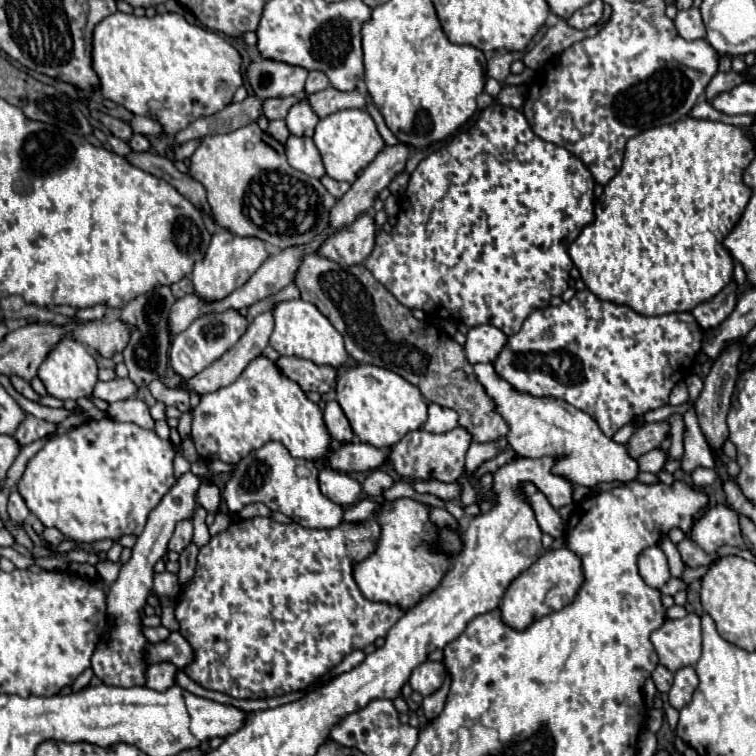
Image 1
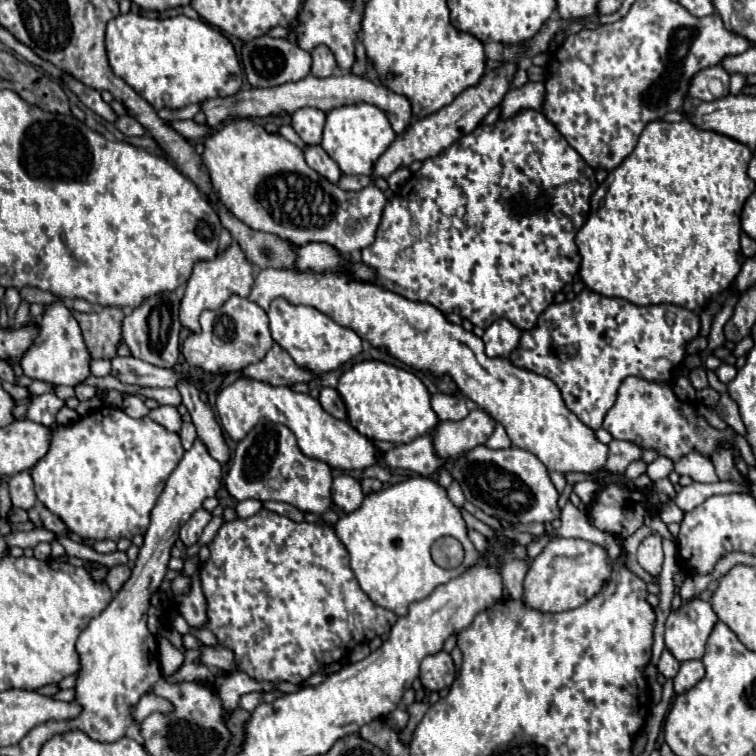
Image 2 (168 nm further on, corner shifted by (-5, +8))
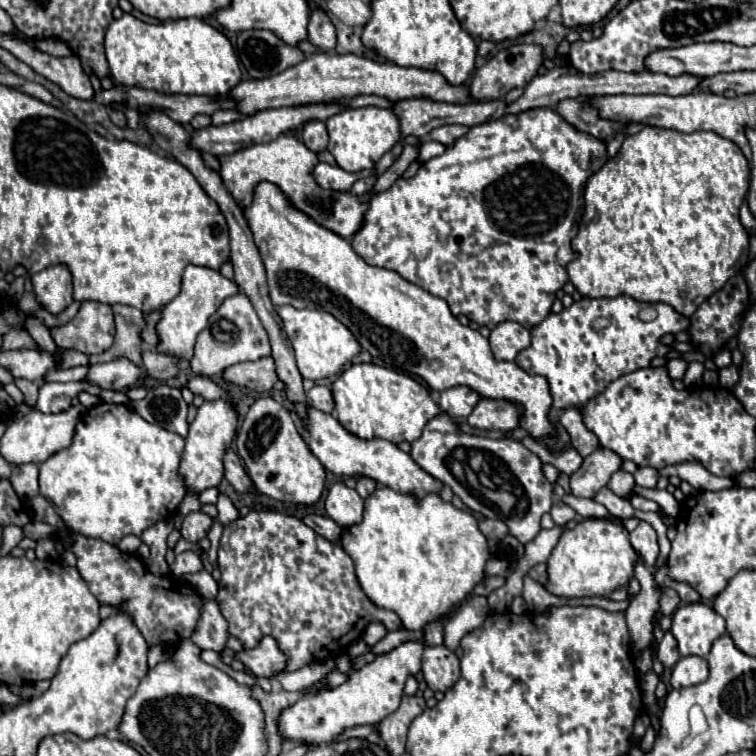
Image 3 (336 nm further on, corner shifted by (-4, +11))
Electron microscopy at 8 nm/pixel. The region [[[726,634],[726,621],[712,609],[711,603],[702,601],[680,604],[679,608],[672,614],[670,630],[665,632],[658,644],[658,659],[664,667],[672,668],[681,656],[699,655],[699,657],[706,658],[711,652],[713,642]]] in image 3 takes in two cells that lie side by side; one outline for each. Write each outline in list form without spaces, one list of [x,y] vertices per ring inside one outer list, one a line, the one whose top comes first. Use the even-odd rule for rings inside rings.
[[[707,601],[680,604],[672,614],[670,630],[682,657],[708,657],[713,642],[727,634],[725,619]]]
[[[671,630],[665,632],[658,645],[657,656],[659,661],[661,661],[664,667],[674,667],[682,655],[679,653],[677,641],[673,634],[671,634]]]

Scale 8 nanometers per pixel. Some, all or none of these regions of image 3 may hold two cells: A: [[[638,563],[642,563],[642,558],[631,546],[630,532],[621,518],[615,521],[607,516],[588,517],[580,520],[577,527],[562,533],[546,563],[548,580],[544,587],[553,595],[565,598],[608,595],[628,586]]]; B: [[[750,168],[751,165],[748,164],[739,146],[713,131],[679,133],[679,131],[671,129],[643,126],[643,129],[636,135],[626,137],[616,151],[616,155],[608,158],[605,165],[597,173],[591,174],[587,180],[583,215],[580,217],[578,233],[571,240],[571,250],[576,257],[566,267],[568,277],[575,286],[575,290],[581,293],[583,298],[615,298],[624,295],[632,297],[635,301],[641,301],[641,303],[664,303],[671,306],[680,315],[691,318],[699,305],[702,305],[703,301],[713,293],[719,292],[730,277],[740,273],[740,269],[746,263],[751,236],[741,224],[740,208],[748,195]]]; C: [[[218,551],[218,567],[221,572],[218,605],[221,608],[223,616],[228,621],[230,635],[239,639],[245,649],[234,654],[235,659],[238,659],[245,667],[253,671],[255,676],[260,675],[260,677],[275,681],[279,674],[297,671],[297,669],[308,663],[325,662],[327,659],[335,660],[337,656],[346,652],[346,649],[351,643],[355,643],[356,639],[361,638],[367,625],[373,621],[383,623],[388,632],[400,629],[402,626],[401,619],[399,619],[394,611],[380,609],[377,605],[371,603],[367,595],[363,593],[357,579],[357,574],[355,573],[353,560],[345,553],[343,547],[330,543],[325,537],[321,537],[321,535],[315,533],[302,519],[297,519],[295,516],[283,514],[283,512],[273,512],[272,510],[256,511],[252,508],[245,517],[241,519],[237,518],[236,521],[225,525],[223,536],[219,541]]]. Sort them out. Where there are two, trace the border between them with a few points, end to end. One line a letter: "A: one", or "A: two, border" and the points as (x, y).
A: one
B: one
C: two, border (245, 650), (253, 646), (265, 633), (269, 633), (286, 654), (286, 671)

